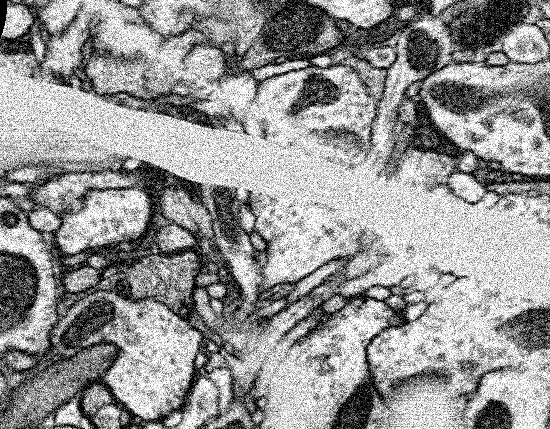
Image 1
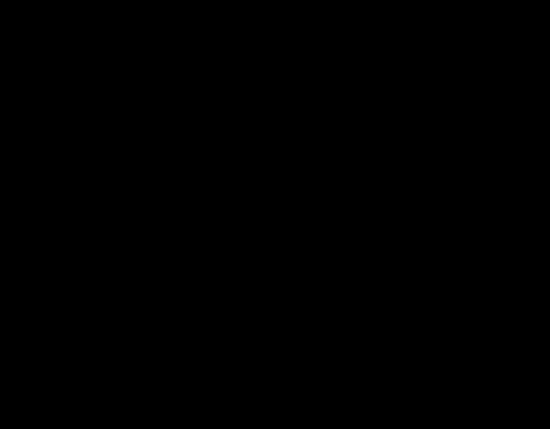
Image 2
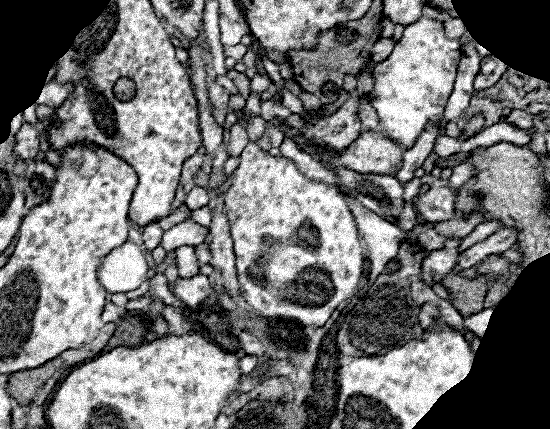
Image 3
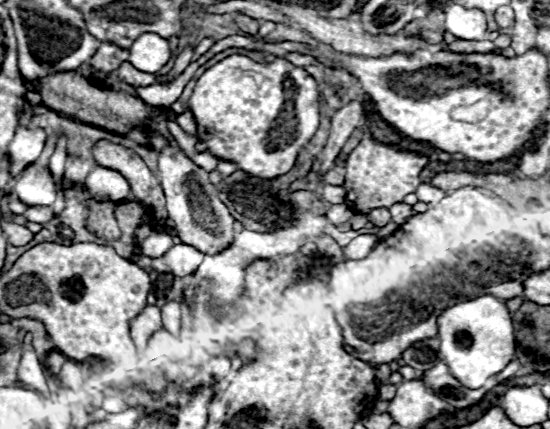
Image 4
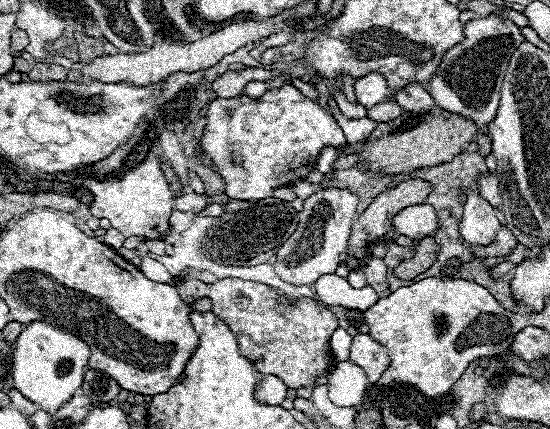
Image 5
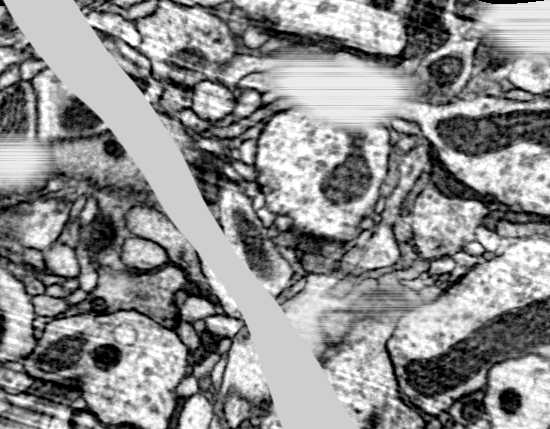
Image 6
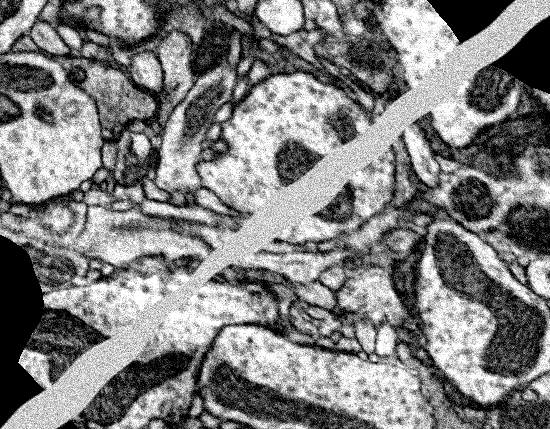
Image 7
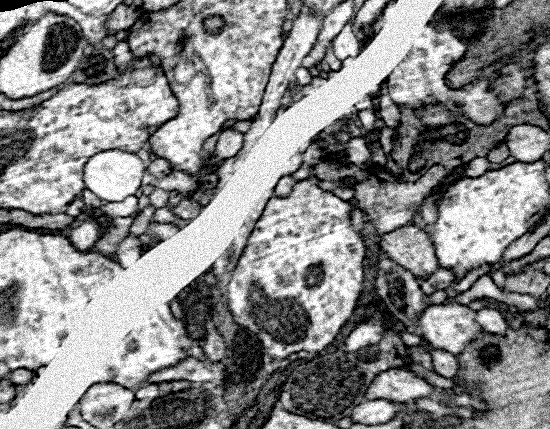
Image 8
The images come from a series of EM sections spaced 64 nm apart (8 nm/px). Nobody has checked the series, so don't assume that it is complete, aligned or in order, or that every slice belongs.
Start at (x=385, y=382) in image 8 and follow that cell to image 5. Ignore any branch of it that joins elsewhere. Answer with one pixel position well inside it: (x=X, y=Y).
(x=413, y=99)

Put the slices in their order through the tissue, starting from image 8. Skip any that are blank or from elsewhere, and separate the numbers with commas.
8, 3, 1, 7, 6, 4, 5

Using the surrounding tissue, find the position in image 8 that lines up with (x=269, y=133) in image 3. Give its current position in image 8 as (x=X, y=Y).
(x=340, y=172)

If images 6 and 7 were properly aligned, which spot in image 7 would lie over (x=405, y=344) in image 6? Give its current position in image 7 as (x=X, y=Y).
(x=238, y=344)

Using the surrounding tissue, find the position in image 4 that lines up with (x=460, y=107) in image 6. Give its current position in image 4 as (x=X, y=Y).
(x=396, y=56)

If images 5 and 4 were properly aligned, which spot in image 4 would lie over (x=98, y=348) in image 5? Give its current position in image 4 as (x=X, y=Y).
(x=428, y=317)

